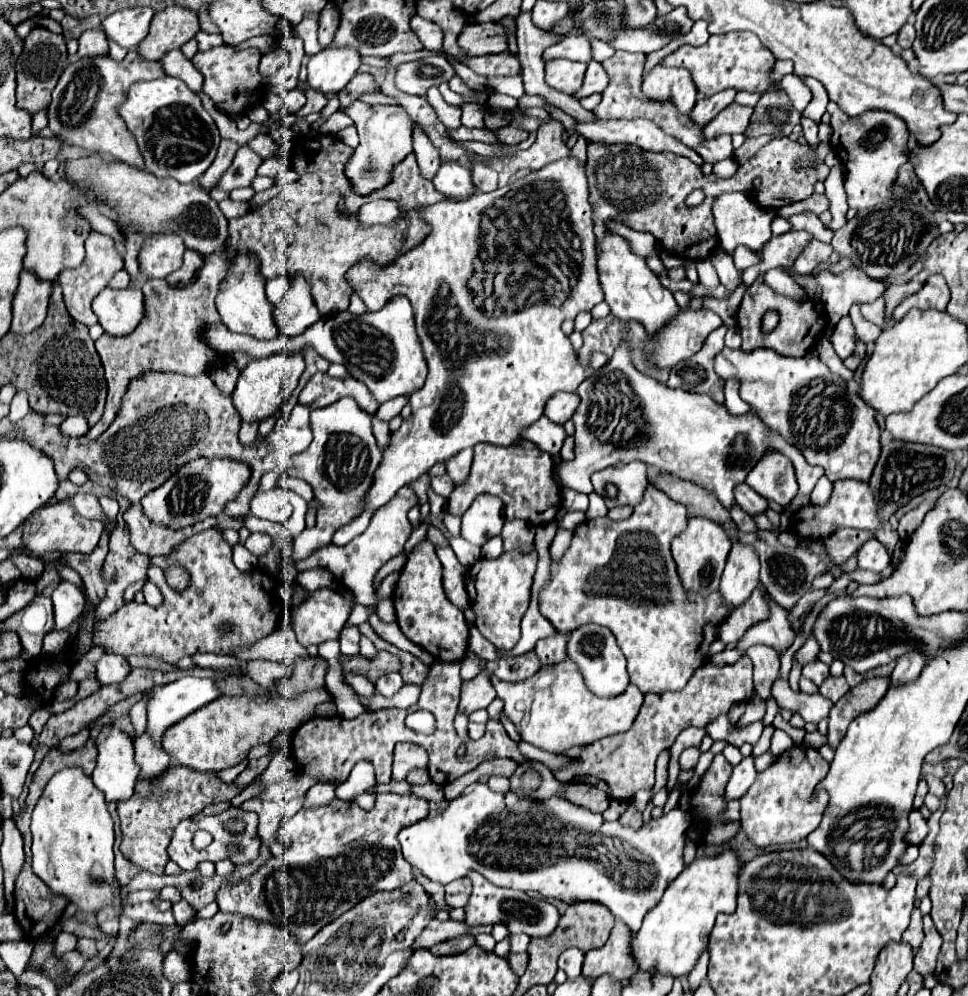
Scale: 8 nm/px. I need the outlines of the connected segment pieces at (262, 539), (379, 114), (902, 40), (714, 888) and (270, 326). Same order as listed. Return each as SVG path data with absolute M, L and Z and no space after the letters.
M251 533L251 537L245 543L245 547L257 557L267 553L267 549L271 549L271 545L273 545L273 539L269 535L265 535L265 533Z
M355 101L349 109L342 109L353 121L359 131L359 147L347 163L347 177L351 179L357 193L371 193L389 183L389 173L393 165L397 165L405 155L413 151L411 133L413 121L409 113L401 105L369 105L363 101Z
M909 21L909 25L903 25L903 29L897 33L897 43L899 43L903 49L911 49L911 47L913 47L913 39L915 39L915 27L913 27L913 23Z
M733 851L695 859L683 869L683 873L665 889L661 901L649 909L641 929L631 935L631 957L637 963L639 973L649 971L683 977L695 967L699 953L707 947L717 913L733 913L737 907L739 869L741 861Z
M251 255L235 257L231 271L221 285L217 307L223 325L235 333L245 333L255 339L275 339L281 335L279 327L275 325L275 305L271 305L271 301L265 297L265 279L259 277L257 261Z

